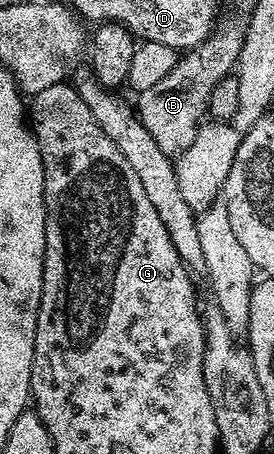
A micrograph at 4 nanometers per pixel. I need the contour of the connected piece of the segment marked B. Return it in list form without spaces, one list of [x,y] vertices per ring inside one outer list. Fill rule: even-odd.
[[[227,16],[223,20],[222,17],[211,29],[207,40],[194,50],[184,51],[173,70],[169,70],[169,74],[165,74],[157,86],[149,86],[149,90],[138,93],[137,111],[141,122],[145,130],[153,134],[153,142],[157,142],[166,156],[178,157],[193,142],[204,119],[202,116],[208,115],[213,86],[232,75],[233,69],[240,63],[246,30],[246,19],[234,20]]]

